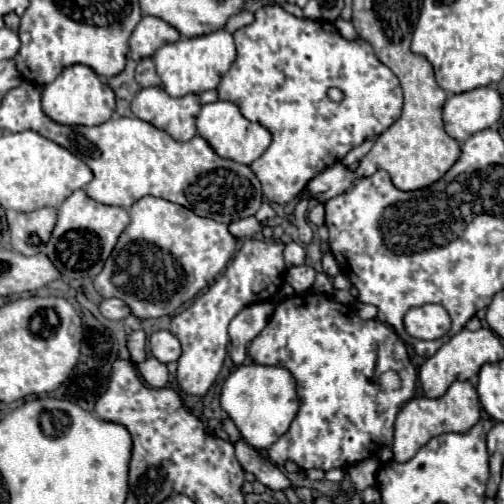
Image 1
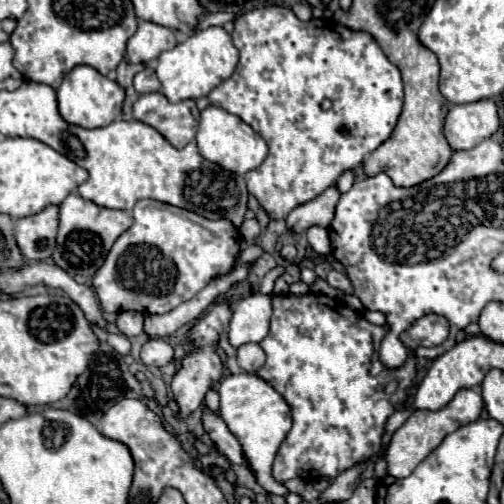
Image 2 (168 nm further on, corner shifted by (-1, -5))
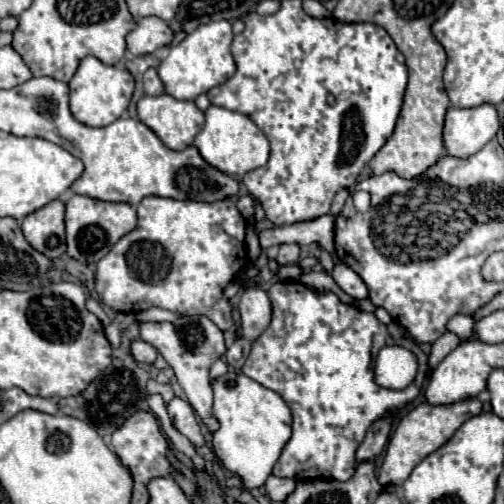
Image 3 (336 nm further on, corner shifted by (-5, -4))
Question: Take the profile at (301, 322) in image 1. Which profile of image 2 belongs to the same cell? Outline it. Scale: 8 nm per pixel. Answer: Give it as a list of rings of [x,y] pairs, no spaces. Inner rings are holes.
[[[322,293],[308,295],[272,295],[272,323],[266,339],[260,341],[260,347],[266,353],[266,363],[256,371],[258,377],[268,381],[290,405],[292,409],[292,429],[282,441],[276,459],[272,463],[272,475],[278,481],[288,481],[292,477],[300,477],[304,481],[316,481],[320,477],[336,477],[342,471],[350,469],[356,463],[368,461],[380,451],[380,437],[386,419],[406,403],[408,391],[416,381],[416,363],[412,357],[398,367],[400,389],[394,395],[384,393],[386,379],[372,377],[372,335],[366,327],[370,323],[356,311],[348,309],[342,301],[332,299]]]

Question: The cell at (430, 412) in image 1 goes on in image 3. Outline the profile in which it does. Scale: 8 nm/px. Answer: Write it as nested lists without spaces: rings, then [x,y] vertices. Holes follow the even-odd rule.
[[[468,398],[468,400],[456,402],[456,404],[448,404],[448,406],[430,406],[428,402],[418,404],[414,410],[410,410],[398,422],[398,426],[388,442],[386,458],[378,472],[378,482],[383,487],[402,485],[418,462],[422,462],[430,452],[438,450],[446,440],[450,440],[450,436],[462,426],[462,422],[466,422],[472,416],[478,416],[480,412],[482,412],[482,402],[478,398]]]

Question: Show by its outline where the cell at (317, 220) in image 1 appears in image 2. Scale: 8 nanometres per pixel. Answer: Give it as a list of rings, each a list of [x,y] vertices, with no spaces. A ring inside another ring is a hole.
[[[318,225],[310,227],[308,229],[308,243],[316,255],[330,253],[330,237],[324,227],[318,227]]]

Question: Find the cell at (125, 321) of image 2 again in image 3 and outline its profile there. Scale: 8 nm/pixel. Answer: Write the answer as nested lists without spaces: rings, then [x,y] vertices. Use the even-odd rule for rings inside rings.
[[[186,316],[186,318],[178,318],[176,324],[174,322],[162,322],[162,324],[144,322],[144,324],[140,324],[140,338],[144,342],[148,342],[150,346],[154,346],[164,356],[168,366],[174,370],[178,384],[184,388],[188,402],[200,414],[200,418],[204,420],[208,430],[214,432],[218,428],[218,422],[210,412],[212,410],[212,390],[210,390],[208,372],[210,372],[210,366],[226,352],[222,330],[206,316]]]

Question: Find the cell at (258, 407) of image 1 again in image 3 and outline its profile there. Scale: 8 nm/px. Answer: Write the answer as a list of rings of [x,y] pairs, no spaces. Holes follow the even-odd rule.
[[[228,370],[220,378],[212,380],[212,416],[218,420],[220,428],[212,432],[214,454],[226,470],[238,474],[246,490],[264,486],[266,478],[290,438],[292,414],[286,402],[274,392],[258,384],[256,380],[244,376],[242,372]]]

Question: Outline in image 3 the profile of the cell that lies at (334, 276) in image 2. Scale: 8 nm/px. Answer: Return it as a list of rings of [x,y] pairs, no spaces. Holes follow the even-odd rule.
[[[338,262],[334,272],[332,272],[332,278],[336,280],[336,284],[352,298],[356,300],[364,300],[368,298],[368,286],[364,284],[364,280],[350,268],[346,266],[344,262]]]

